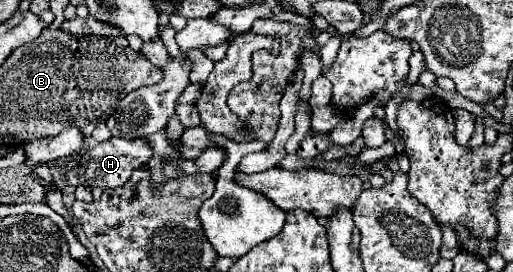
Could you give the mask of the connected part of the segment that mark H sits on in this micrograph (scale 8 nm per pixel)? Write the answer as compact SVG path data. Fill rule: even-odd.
M112 137L92 149L88 149L84 153L84 163L72 167L66 175L66 181L72 185L72 187L78 187L78 185L86 185L86 187L100 187L100 189L114 189L114 187L120 187L124 181L130 179L132 171L136 167L144 167L148 165L148 161L152 159L154 151L148 143L148 139L134 139L134 141L126 141L126 139L120 139L120 137Z

